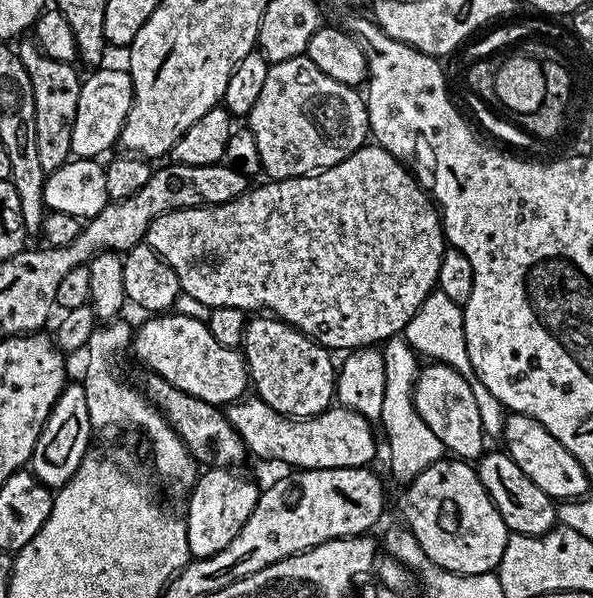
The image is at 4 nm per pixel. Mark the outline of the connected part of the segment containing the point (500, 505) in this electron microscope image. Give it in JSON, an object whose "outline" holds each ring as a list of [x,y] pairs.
{"outline":[[[505,451],[483,452],[482,456],[477,458],[476,468],[484,491],[488,491],[496,511],[500,511],[500,519],[504,519],[510,533],[523,533],[539,537],[547,533],[549,529],[555,528],[555,498],[540,491],[540,487],[536,487],[536,483],[532,483],[532,479],[528,479],[528,475],[524,475],[524,471],[520,471],[520,467],[516,467],[516,463],[511,459],[509,453]]]}

